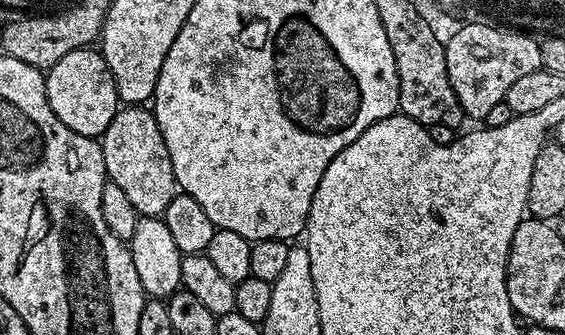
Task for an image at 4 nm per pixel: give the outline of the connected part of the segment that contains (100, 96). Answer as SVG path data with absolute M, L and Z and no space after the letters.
M92 47L75 49L62 55L62 59L58 59L58 63L47 70L44 82L54 115L58 115L58 119L62 119L70 131L78 131L78 135L99 138L106 127L110 127L121 104L114 87L114 75L110 75L110 67L106 67L103 53Z

